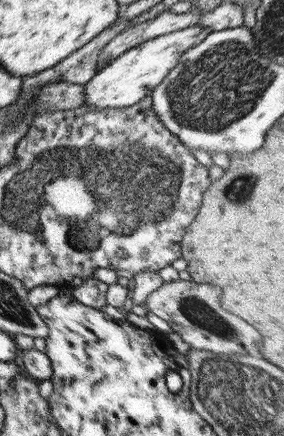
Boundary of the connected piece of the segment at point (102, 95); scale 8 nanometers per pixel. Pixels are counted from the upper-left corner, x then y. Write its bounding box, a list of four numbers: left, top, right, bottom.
[84,25,209,110]

